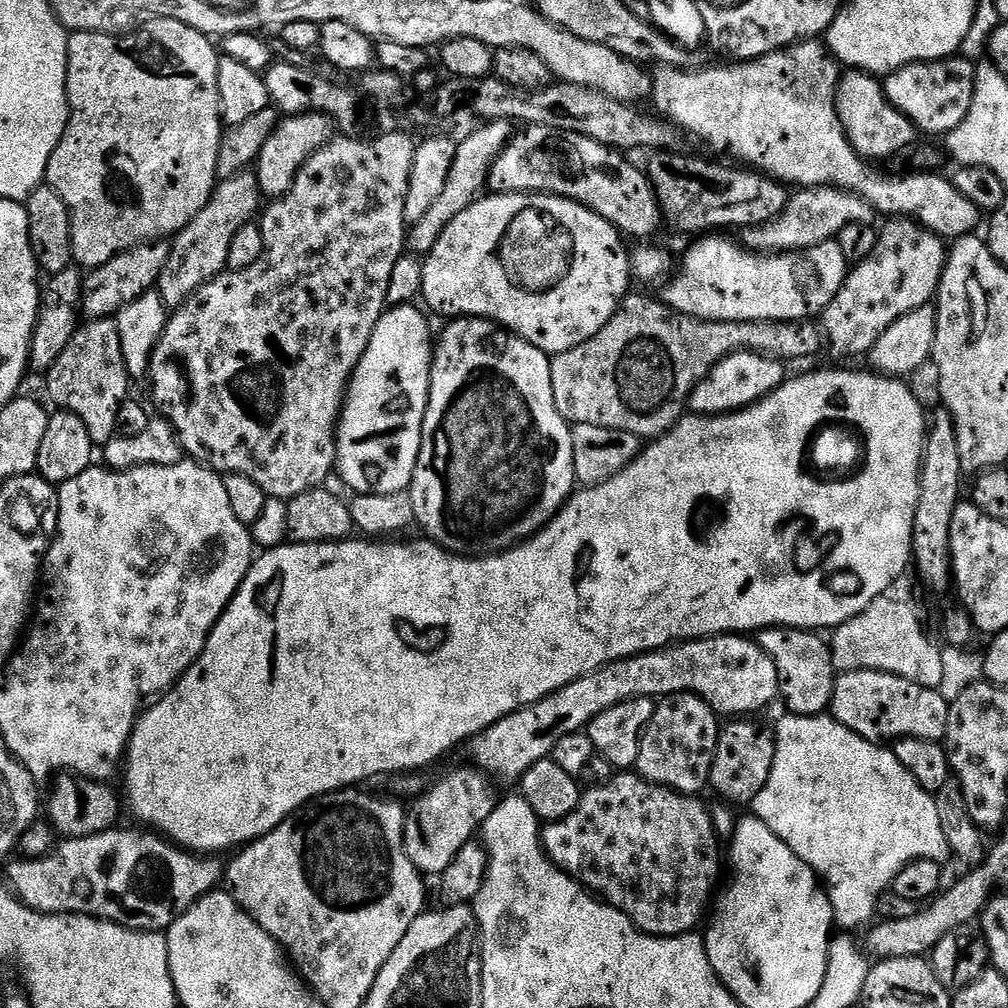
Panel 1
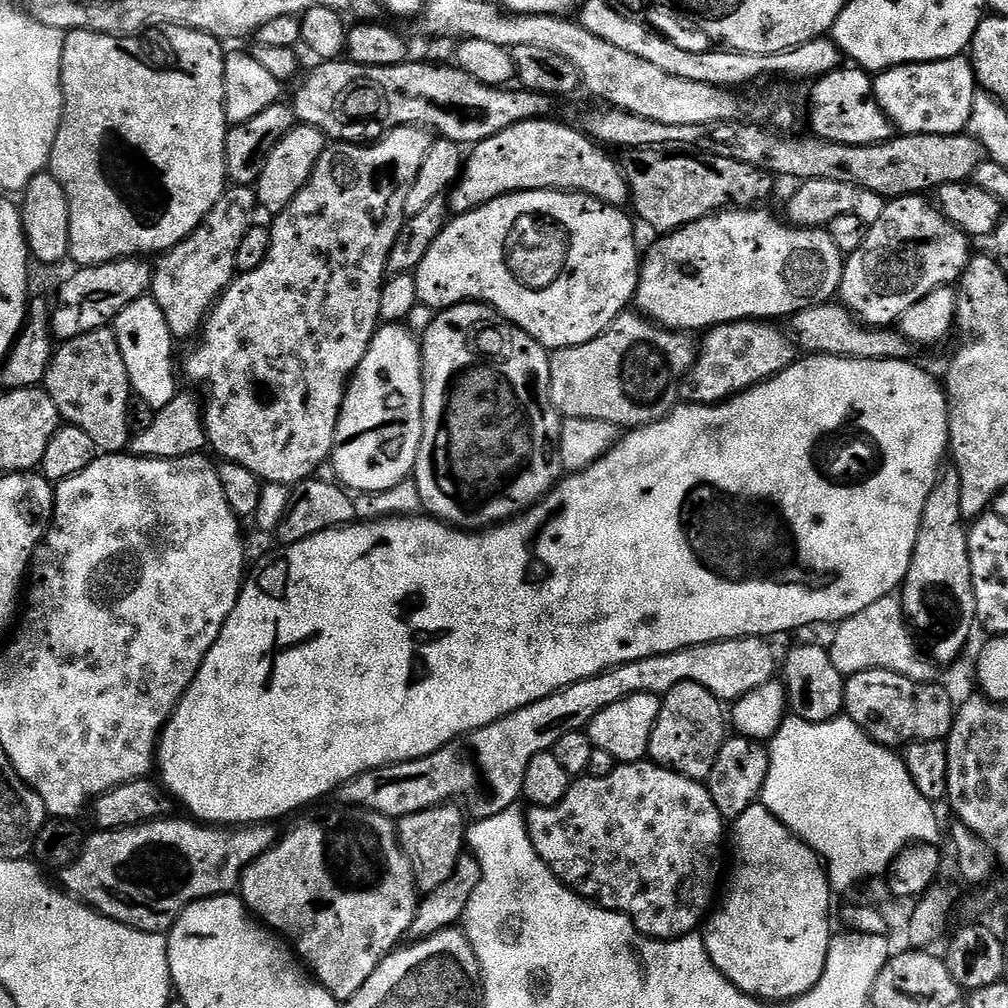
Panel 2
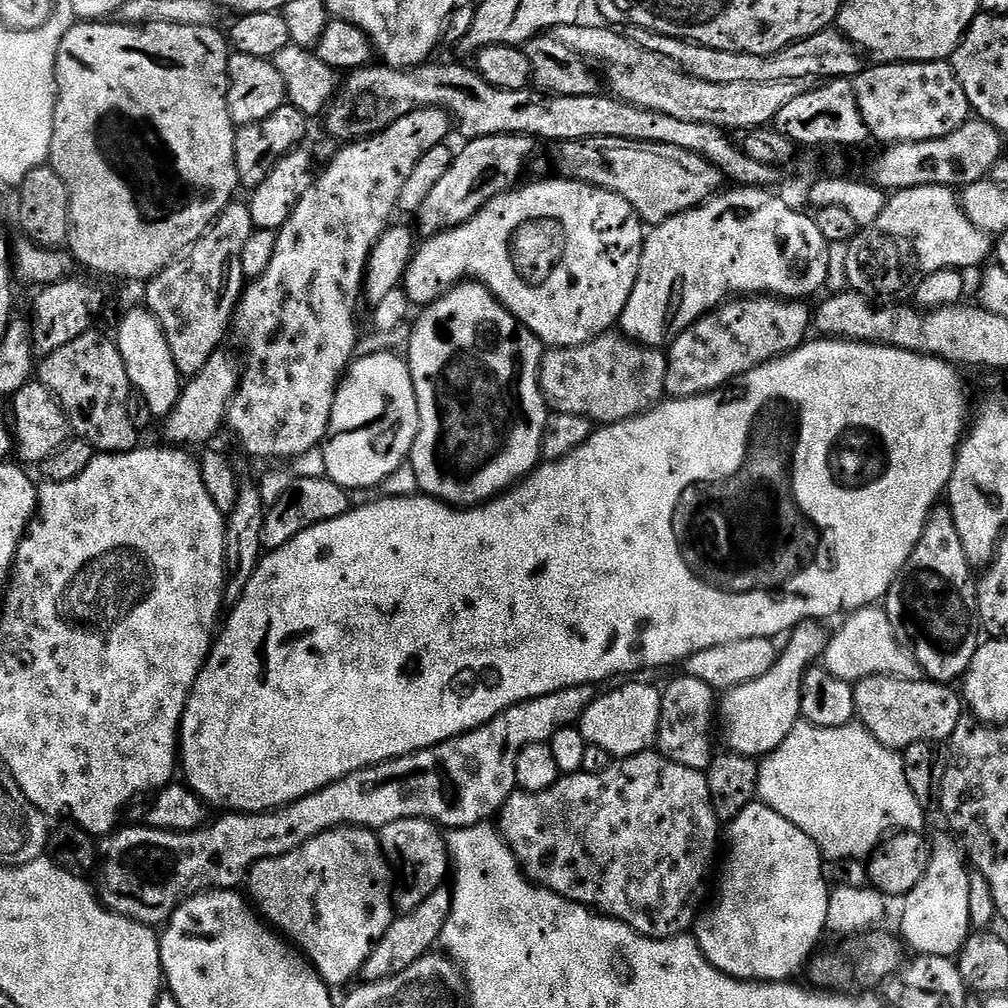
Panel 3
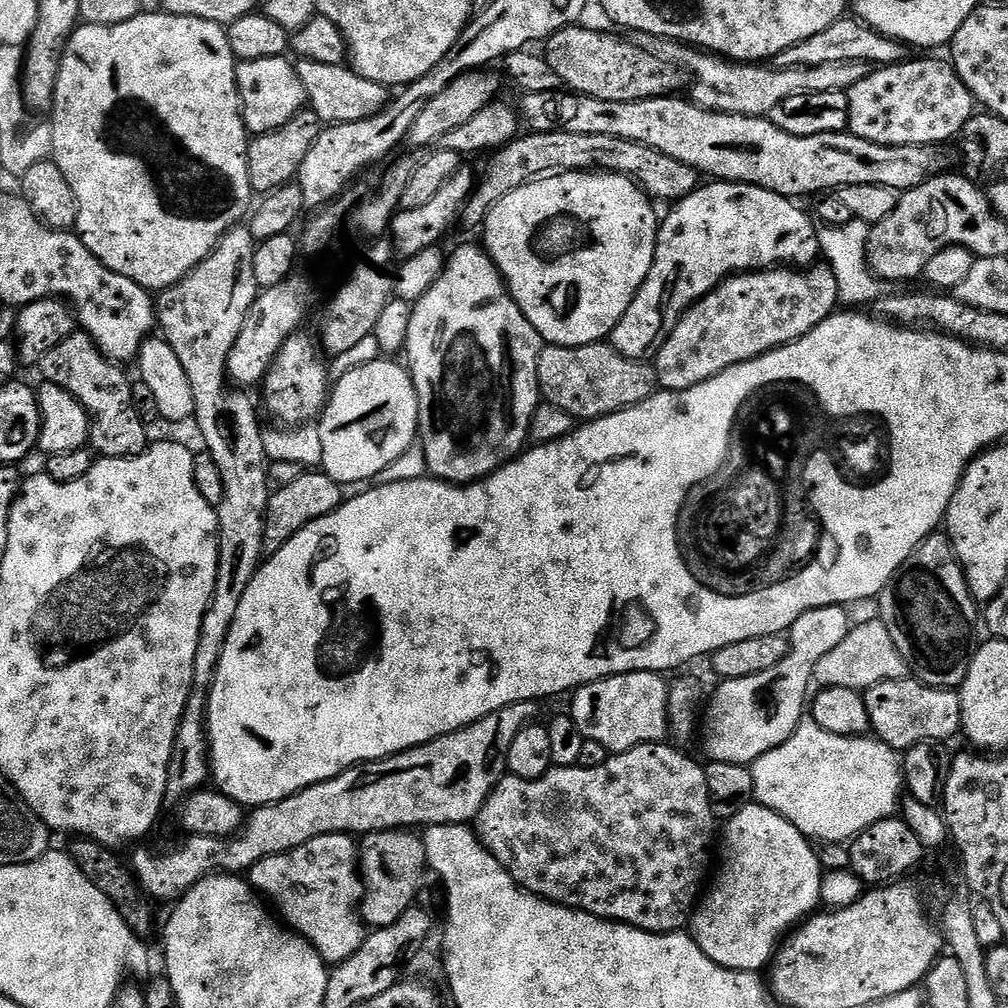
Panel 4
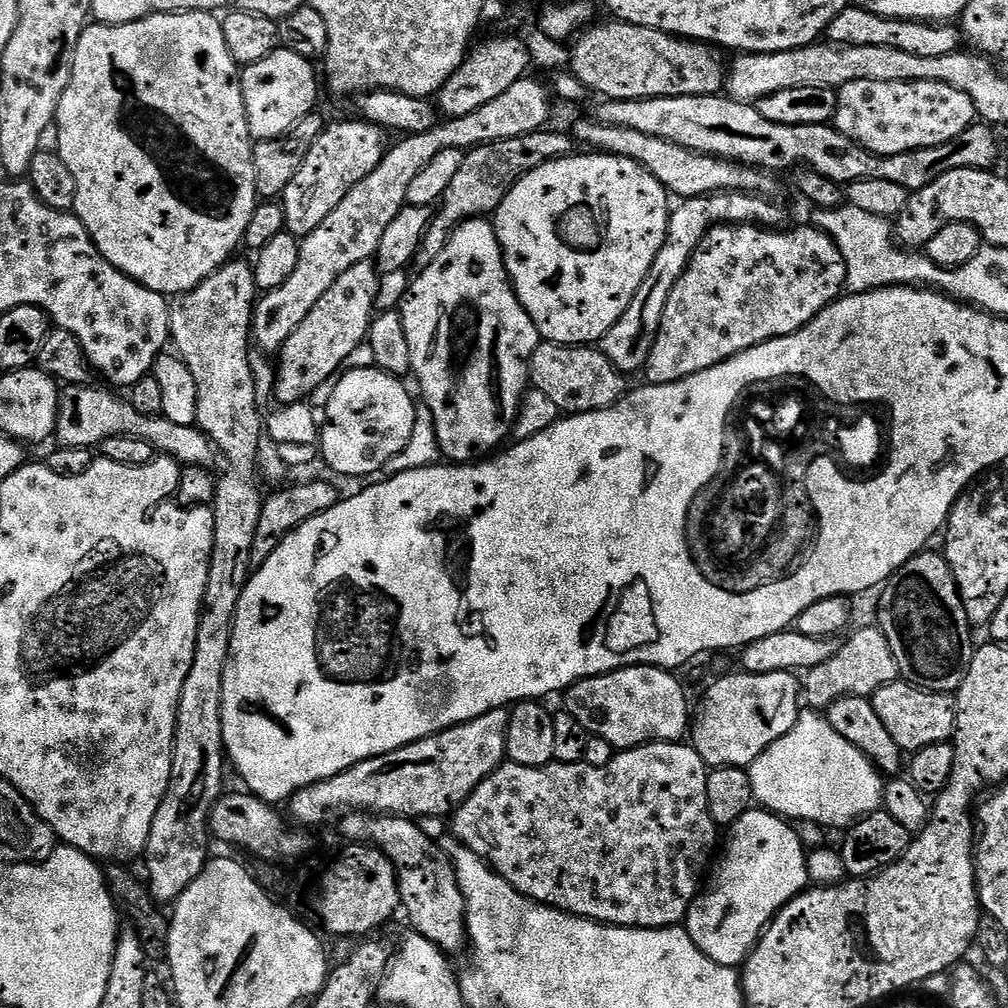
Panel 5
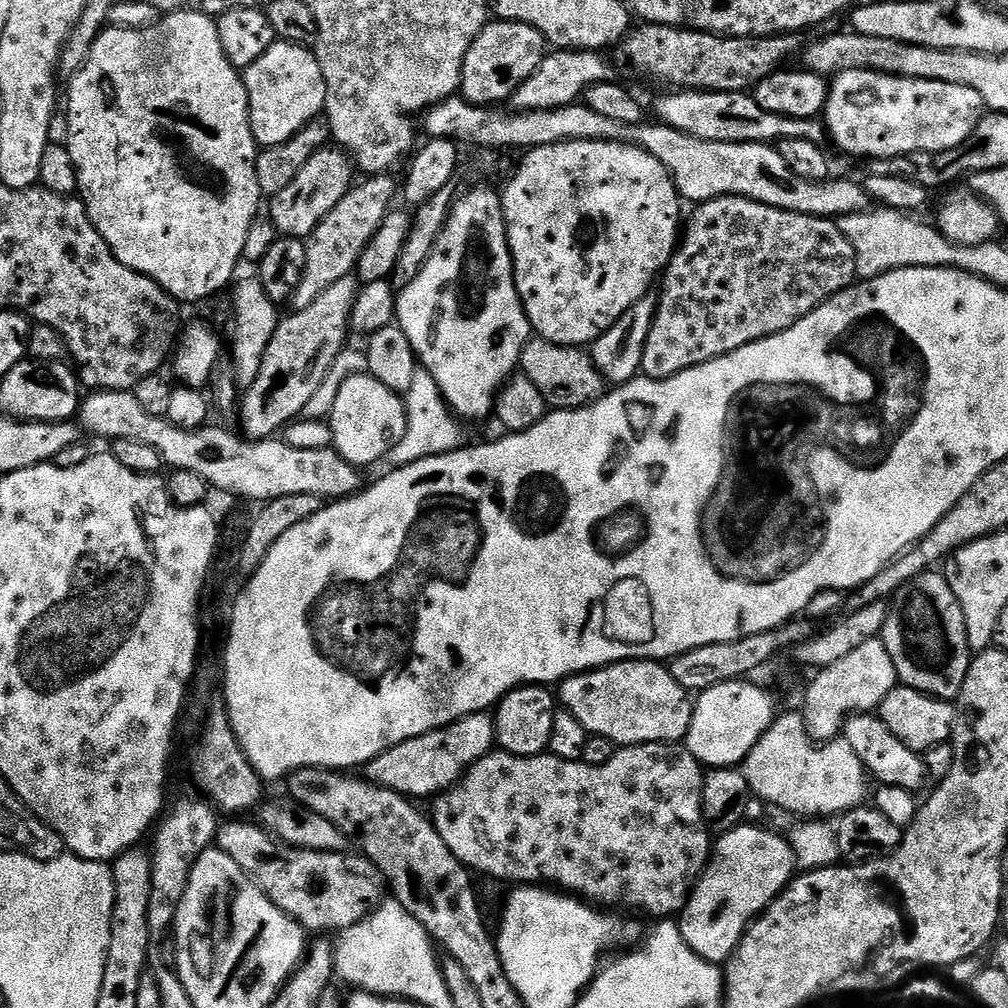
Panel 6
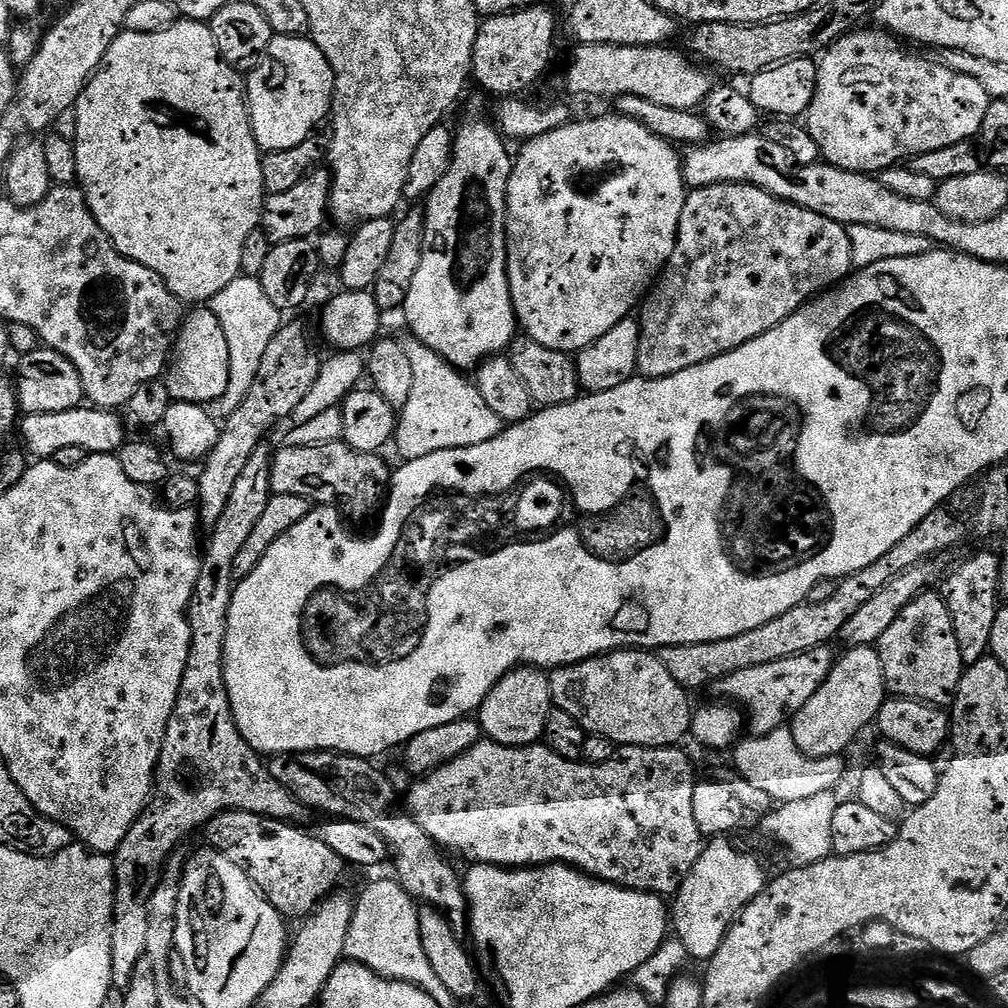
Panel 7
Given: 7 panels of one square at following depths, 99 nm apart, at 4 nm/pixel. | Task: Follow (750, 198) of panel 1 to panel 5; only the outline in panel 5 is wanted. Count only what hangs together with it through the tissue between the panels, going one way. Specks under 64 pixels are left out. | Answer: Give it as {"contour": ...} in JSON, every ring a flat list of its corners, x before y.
{"contour":[[541,130,522,134,518,138,502,138,489,144,480,144,464,152,462,167,458,175,450,182,446,194,440,199,438,207,432,213,432,221,420,243,420,249,414,261,417,269,430,266,442,250,446,250,446,242,467,220,487,217,495,213,498,205,506,198,506,194,530,170,538,170,551,160,573,155,574,140,567,131,548,132]]}

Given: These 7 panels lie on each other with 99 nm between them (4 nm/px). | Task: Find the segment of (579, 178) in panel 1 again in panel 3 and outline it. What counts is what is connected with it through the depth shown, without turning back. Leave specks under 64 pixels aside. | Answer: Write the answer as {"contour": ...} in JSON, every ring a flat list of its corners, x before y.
{"contour":[[483,136,469,140,463,146,461,152,453,155,450,170,446,170,443,178,434,185,434,191,414,214,415,227,421,237,436,236,439,232,462,226,467,220,474,219,495,196,515,189,538,144,531,136]]}

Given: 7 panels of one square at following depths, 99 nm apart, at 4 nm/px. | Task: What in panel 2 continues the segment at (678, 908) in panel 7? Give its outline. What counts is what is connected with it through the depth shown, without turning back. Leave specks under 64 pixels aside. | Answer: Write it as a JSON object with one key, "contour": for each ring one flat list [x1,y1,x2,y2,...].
{"contour":[[763,803,750,805,737,820,731,821,730,852,731,848,732,869,726,872,728,889,724,897,722,892,702,928,706,950,717,970,748,996,765,1002,793,1000,795,996,810,991,818,978,822,978,822,970,826,970,828,944,834,935,828,921,834,889,828,883,819,856,778,818,774,818]]}

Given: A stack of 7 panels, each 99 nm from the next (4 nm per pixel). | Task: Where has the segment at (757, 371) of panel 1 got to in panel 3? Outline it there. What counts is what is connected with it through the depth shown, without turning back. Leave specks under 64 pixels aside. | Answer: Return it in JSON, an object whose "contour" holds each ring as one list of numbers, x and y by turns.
{"contour":[[761,294,729,299,716,311,701,316,681,336,675,337,667,349,665,393,677,400,685,400,715,392,747,376,758,365,793,352,805,343,808,328,810,332,814,320,813,309,808,306,798,300,782,300]]}

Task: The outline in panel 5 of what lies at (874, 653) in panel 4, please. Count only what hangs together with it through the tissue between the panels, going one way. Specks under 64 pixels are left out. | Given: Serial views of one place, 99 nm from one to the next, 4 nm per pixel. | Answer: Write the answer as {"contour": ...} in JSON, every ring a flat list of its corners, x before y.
{"contour":[[876,626,860,628,848,641,845,639,841,643,838,654,834,654,830,662,822,662,822,666,807,669,802,680,802,696,809,709,826,710,838,698,871,697,872,693,877,692,882,686,895,684,897,680,894,654,890,650,890,642,886,642,884,633]]}

